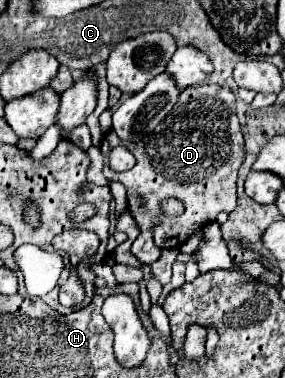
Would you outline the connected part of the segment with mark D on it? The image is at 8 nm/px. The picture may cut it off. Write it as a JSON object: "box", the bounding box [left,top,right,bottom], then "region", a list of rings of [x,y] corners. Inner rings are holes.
{"box":[102,84,244,248],"region":[[[202,84],[202,86],[190,86],[184,88],[178,96],[176,106],[166,114],[162,124],[158,124],[154,136],[142,138],[138,142],[122,142],[114,130],[110,130],[102,140],[102,156],[104,156],[104,176],[108,180],[118,180],[124,184],[128,194],[128,210],[132,218],[136,220],[140,230],[150,230],[152,218],[158,216],[162,220],[160,226],[154,228],[154,240],[158,248],[180,248],[198,228],[216,222],[220,212],[230,214],[236,208],[236,174],[240,164],[244,162],[244,138],[240,132],[238,116],[236,116],[236,96],[230,92],[230,88],[222,88],[218,84]],[[124,144],[134,156],[136,166],[128,172],[112,172],[108,166],[108,154],[114,146]],[[166,198],[176,198],[184,204],[184,214],[170,218],[162,212],[162,202]]]}

